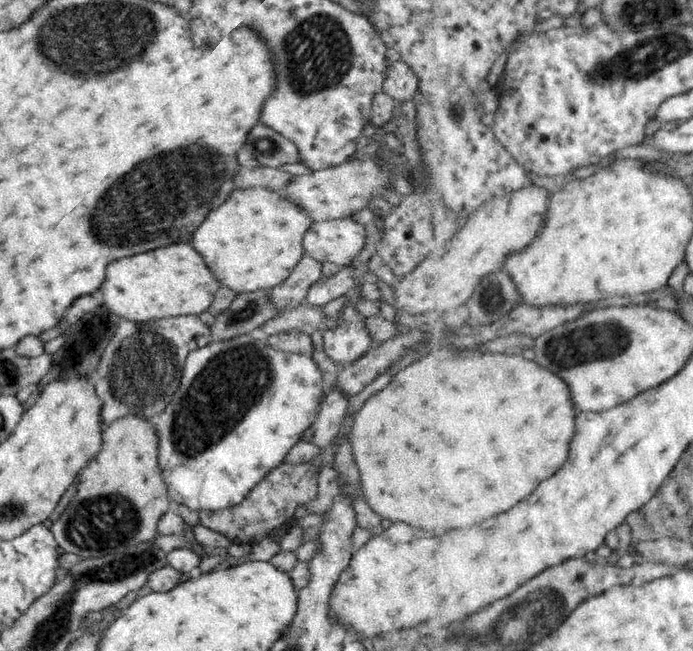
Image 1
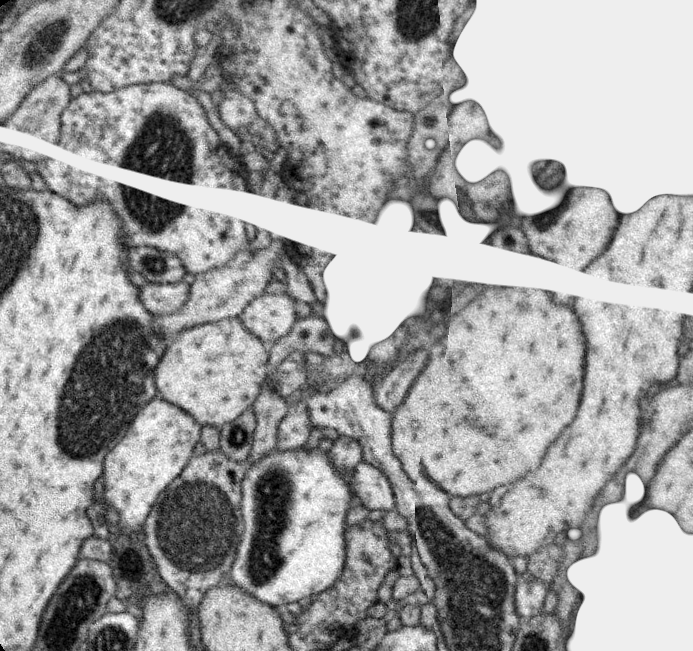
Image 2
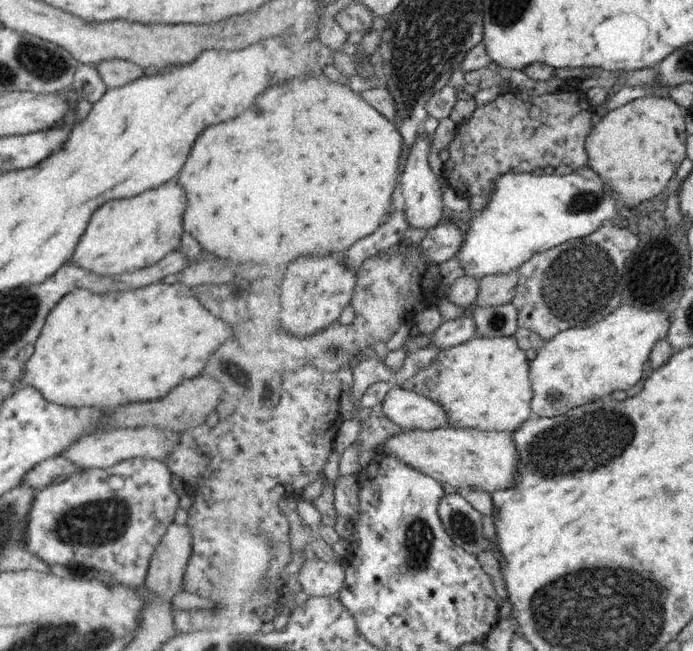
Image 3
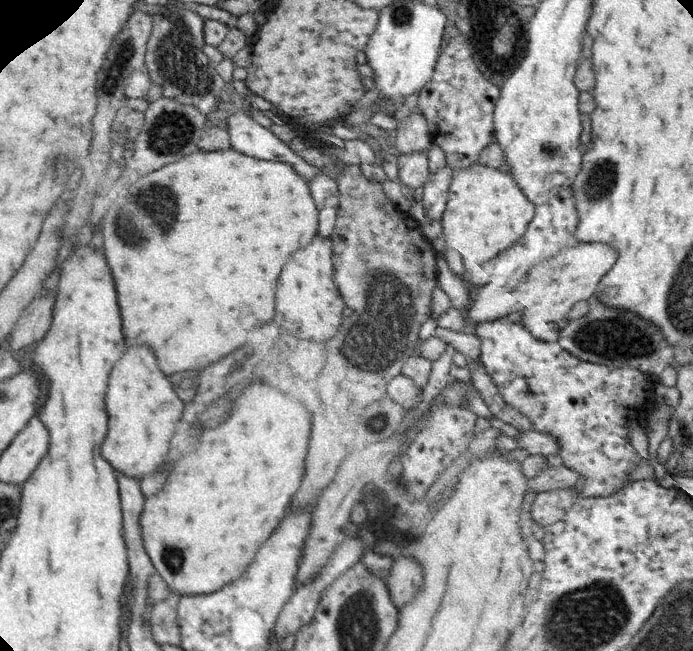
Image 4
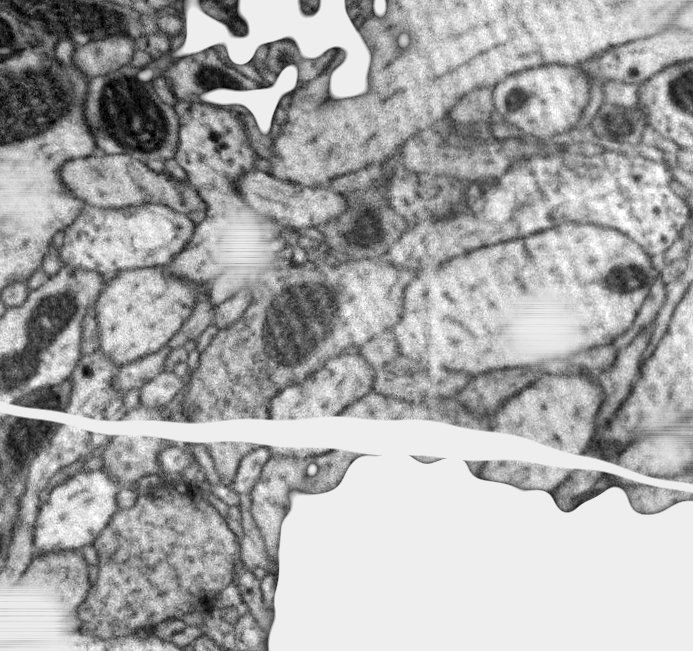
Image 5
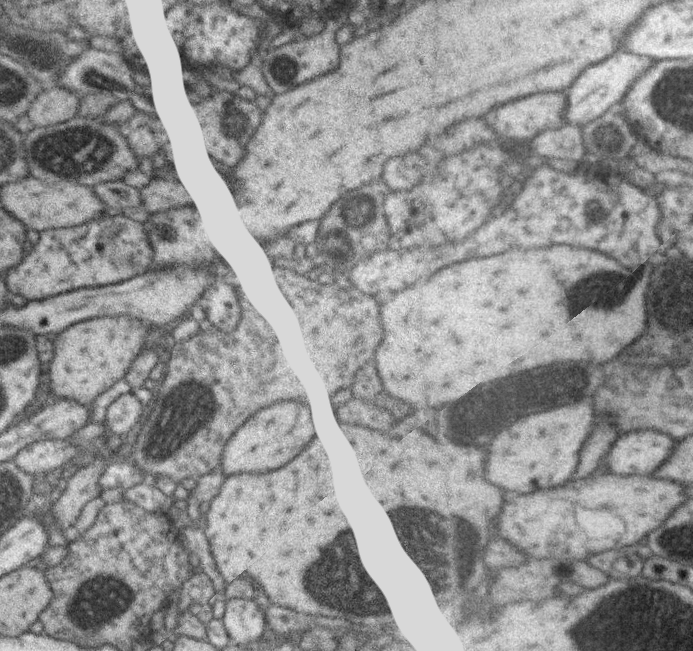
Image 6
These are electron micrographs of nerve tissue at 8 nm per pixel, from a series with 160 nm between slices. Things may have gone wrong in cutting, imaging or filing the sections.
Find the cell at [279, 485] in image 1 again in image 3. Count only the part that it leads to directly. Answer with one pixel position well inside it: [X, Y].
[552, 129]

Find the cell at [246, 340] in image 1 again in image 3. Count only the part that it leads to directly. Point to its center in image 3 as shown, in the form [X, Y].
[528, 212]

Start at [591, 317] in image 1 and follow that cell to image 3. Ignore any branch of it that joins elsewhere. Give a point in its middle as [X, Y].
[120, 235]

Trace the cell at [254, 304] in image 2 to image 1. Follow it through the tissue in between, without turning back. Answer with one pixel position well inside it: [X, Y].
[333, 242]

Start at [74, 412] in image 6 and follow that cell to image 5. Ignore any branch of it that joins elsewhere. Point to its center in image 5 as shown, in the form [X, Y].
[133, 376]

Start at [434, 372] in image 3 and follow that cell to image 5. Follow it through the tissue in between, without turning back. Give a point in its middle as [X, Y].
[137, 312]

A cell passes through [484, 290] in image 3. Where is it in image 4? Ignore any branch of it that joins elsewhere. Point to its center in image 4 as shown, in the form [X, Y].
[412, 133]

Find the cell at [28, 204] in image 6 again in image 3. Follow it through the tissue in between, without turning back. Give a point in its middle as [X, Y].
[487, 460]

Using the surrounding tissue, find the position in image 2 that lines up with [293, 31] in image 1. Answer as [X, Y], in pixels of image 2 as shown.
[139, 127]

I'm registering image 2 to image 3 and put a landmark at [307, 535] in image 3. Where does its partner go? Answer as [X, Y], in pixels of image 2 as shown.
[244, 143]

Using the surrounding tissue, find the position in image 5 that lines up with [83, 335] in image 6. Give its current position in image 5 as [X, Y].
[103, 315]

